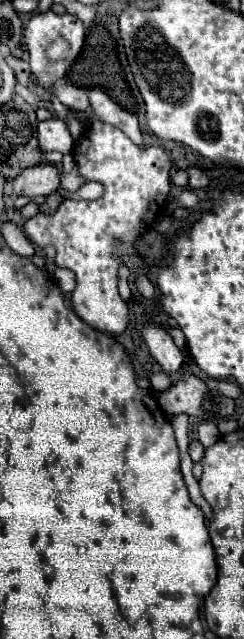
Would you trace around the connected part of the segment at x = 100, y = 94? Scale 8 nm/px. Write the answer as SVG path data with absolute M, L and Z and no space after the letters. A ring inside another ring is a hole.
M91 88L87 92L89 96L89 104L91 104L91 110L93 114L101 120L101 122L107 122L107 124L113 124L117 128L121 128L131 140L133 144L141 144L143 142L143 136L141 136L141 130L139 130L139 122L137 122L137 116L123 110L119 104L115 104L103 90L99 88Z

